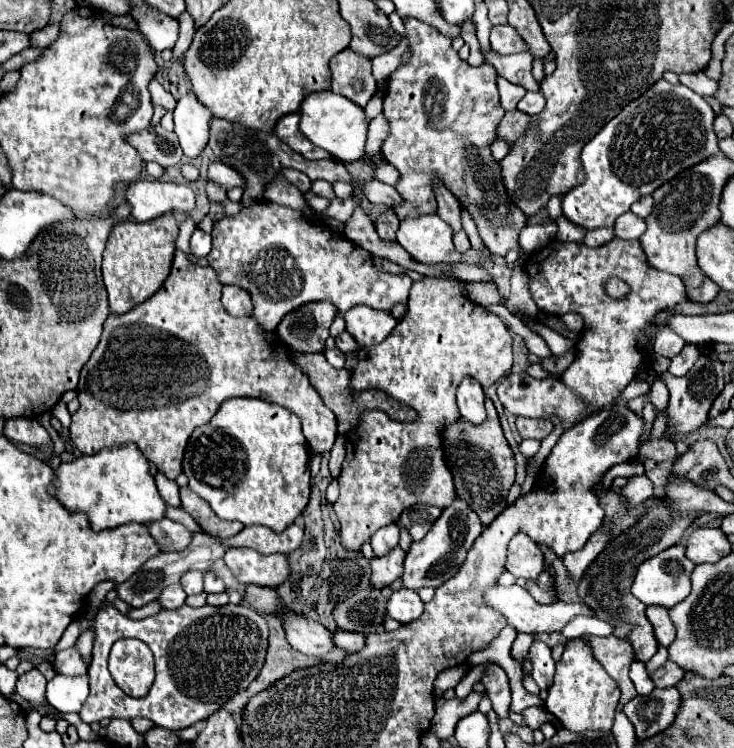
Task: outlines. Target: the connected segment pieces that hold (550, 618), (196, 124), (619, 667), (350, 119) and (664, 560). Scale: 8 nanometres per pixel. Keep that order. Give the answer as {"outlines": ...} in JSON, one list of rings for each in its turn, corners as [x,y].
{"outlines":[[[[491,585],[487,589],[487,593],[483,595],[485,603],[489,607],[493,607],[495,611],[499,611],[507,625],[515,627],[519,633],[555,633],[561,631],[561,627],[571,621],[575,615],[593,615],[593,611],[583,605],[583,603],[551,603],[551,605],[539,605],[523,587],[519,585],[511,585],[511,587],[501,587],[501,585]]],[[[187,93],[177,101],[175,133],[179,137],[181,149],[187,157],[197,157],[209,139],[209,121],[211,113],[197,101],[193,93]]],[[[585,635],[583,639],[591,643],[595,657],[601,661],[601,665],[607,669],[607,673],[613,679],[617,679],[617,683],[621,687],[621,699],[616,710],[622,712],[625,703],[637,695],[633,681],[629,679],[629,667],[635,661],[635,653],[633,653],[631,643],[627,643],[625,639],[619,639],[615,635],[609,635],[609,637]]],[[[323,91],[323,93],[311,93],[303,105],[301,105],[301,123],[299,123],[303,135],[317,147],[329,151],[335,159],[339,159],[341,163],[355,163],[359,159],[365,157],[365,141],[367,141],[367,131],[369,131],[369,119],[365,117],[365,109],[361,109],[359,105],[351,103],[347,97],[335,95],[331,91]]],[[[673,545],[671,549],[665,549],[663,553],[651,557],[643,565],[639,565],[635,581],[631,585],[631,593],[645,605],[663,605],[663,607],[671,609],[673,605],[687,599],[687,595],[691,593],[689,577],[691,577],[693,569],[695,569],[695,565],[685,557],[685,547]]]]}

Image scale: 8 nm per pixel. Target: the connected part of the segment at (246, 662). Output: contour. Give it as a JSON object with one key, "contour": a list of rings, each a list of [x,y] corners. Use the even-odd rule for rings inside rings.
{"contour":[[[117,591],[106,595],[105,605],[93,619],[95,645],[93,661],[89,665],[89,697],[79,717],[85,723],[97,723],[101,719],[135,719],[147,717],[157,727],[169,731],[181,731],[197,721],[207,719],[221,709],[231,697],[245,691],[249,683],[259,675],[267,651],[267,623],[247,605],[223,605],[223,607],[189,607],[183,605],[173,611],[161,611],[153,617],[135,621],[121,613],[113,600]],[[123,637],[141,639],[155,655],[155,683],[147,697],[133,699],[125,695],[107,669],[107,659],[113,643]]]}

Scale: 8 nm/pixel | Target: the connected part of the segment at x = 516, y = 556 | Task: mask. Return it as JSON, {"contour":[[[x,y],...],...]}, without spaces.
{"contour":[[[519,531],[509,543],[509,555],[505,567],[515,577],[537,581],[539,573],[543,571],[543,553],[529,535]]]}

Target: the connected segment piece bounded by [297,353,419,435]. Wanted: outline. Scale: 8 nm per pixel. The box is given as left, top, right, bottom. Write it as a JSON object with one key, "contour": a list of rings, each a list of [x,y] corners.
{"contour":[[[313,353],[313,355],[297,355],[297,361],[303,365],[303,369],[307,371],[309,375],[309,381],[311,385],[319,391],[321,399],[325,401],[325,405],[337,415],[337,423],[339,423],[339,433],[341,435],[347,435],[349,431],[353,431],[359,423],[359,415],[363,415],[363,411],[371,411],[371,409],[379,409],[379,411],[385,411],[391,419],[395,421],[407,421],[407,423],[413,423],[417,421],[417,413],[409,407],[405,407],[403,403],[399,401],[393,401],[391,397],[387,397],[383,391],[353,391],[349,387],[349,371],[347,369],[335,369],[327,363],[325,355],[323,353]]]}

